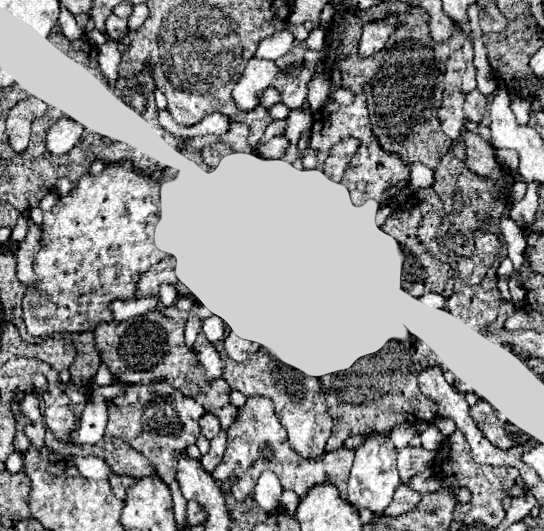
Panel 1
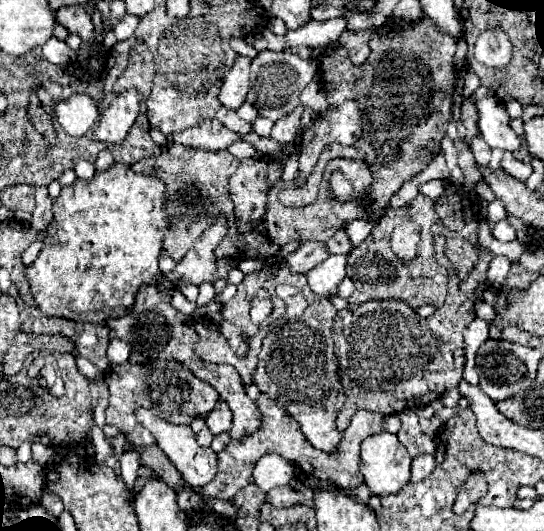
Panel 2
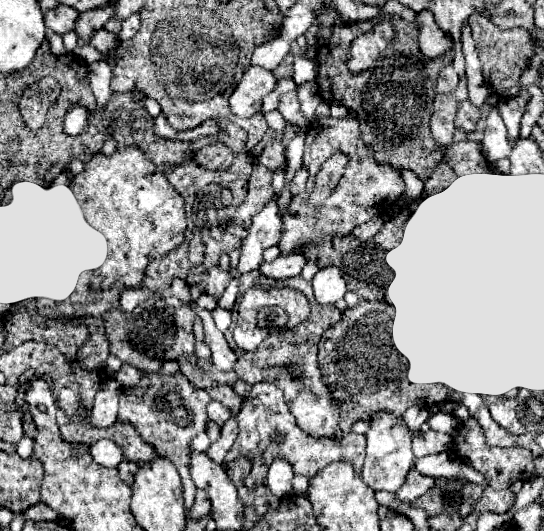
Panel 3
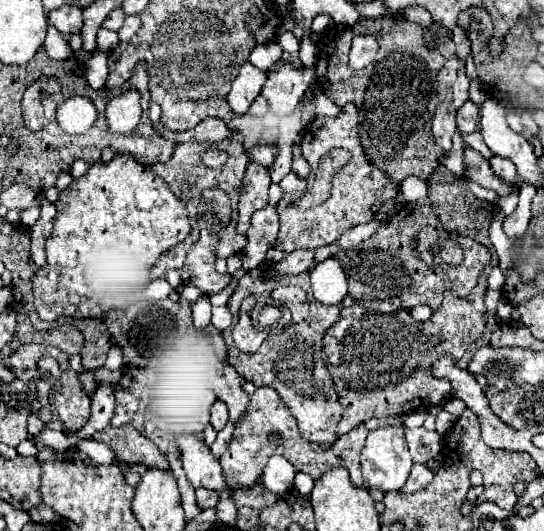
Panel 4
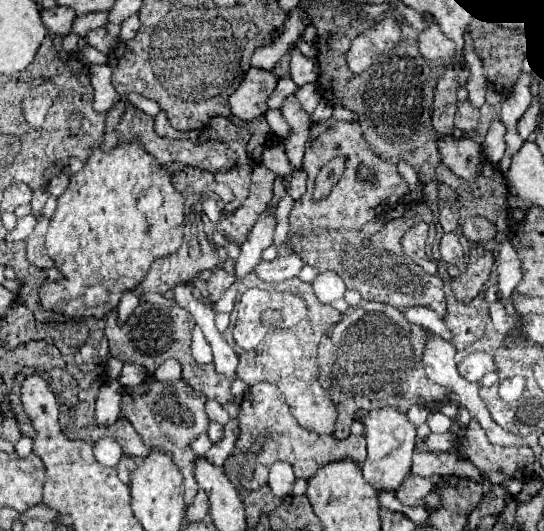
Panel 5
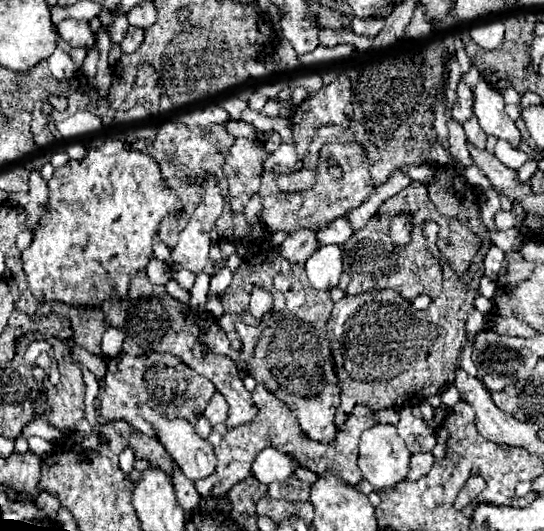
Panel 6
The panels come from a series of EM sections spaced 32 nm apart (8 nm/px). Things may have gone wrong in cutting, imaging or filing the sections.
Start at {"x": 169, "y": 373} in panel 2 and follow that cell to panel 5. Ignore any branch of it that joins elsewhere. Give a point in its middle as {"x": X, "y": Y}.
{"x": 170, "y": 418}

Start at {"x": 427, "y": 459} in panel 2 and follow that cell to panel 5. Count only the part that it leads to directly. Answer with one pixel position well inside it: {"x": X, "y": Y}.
{"x": 413, "y": 492}

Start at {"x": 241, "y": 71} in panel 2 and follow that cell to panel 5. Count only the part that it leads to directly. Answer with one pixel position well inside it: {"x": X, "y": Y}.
{"x": 251, "y": 100}

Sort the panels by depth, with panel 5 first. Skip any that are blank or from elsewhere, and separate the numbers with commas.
5, 3, 1, 4, 6, 2

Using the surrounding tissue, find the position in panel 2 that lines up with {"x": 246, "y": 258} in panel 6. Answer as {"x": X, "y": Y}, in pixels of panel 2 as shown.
{"x": 251, "y": 271}

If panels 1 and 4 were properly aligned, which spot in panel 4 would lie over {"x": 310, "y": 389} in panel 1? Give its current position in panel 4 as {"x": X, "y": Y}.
{"x": 316, "y": 380}

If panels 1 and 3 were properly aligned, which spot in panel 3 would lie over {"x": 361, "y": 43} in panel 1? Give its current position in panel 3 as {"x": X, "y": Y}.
{"x": 351, "y": 57}

